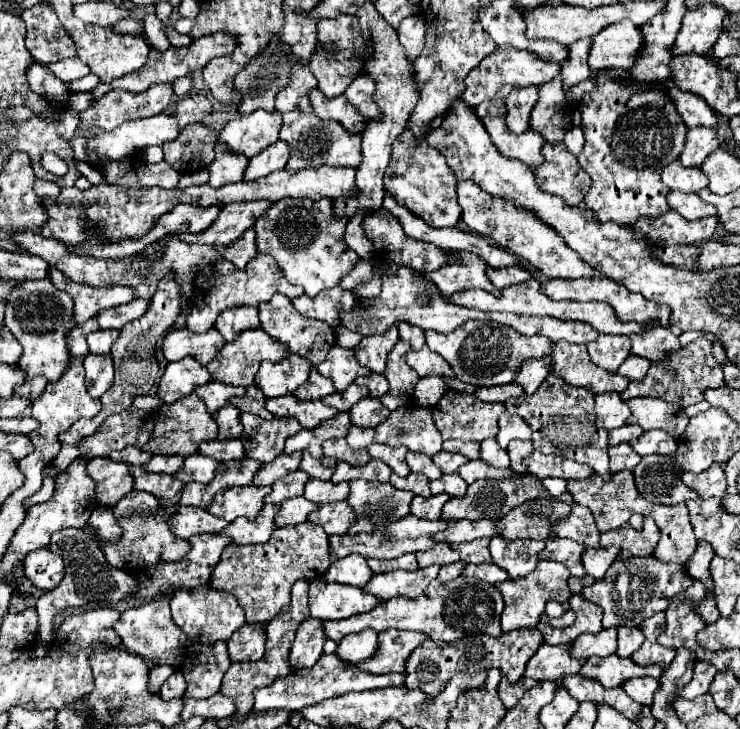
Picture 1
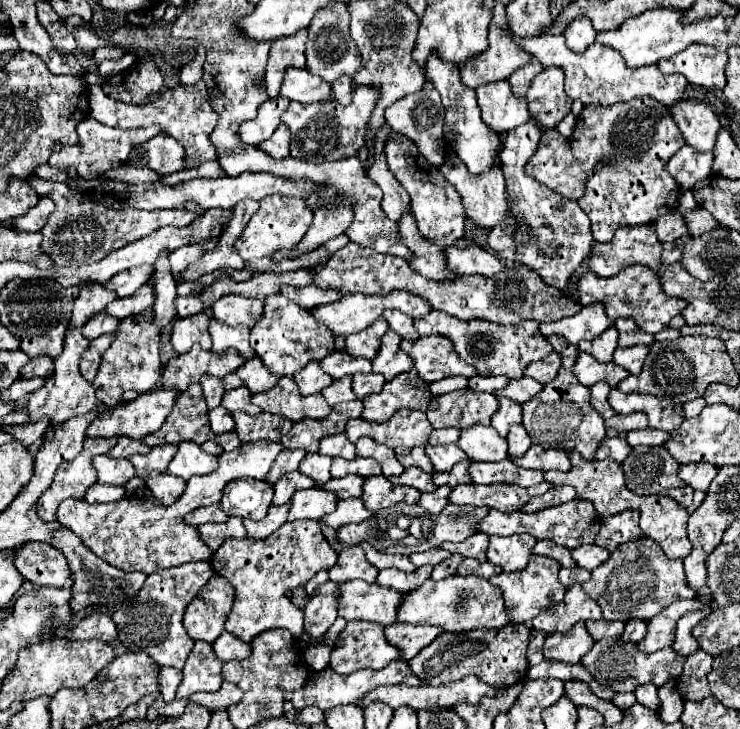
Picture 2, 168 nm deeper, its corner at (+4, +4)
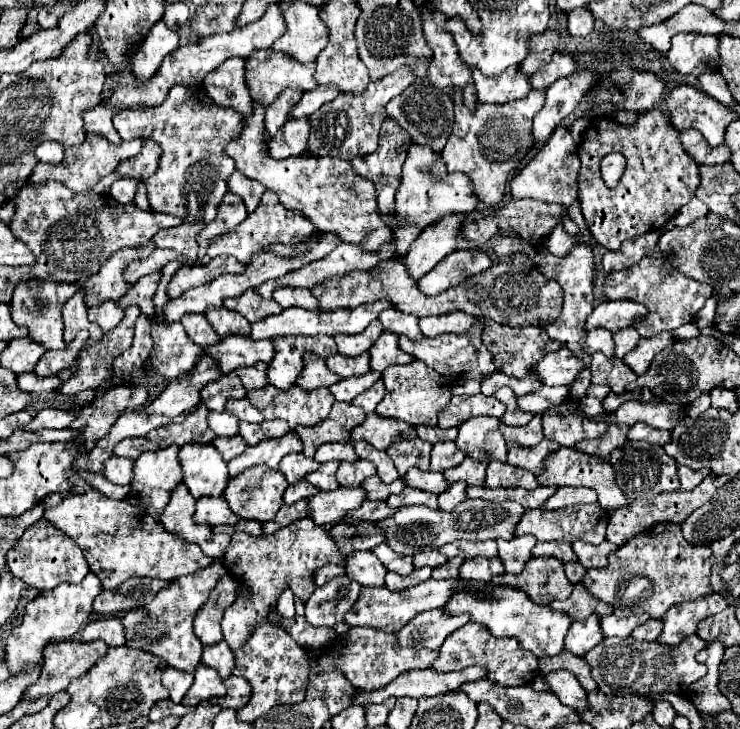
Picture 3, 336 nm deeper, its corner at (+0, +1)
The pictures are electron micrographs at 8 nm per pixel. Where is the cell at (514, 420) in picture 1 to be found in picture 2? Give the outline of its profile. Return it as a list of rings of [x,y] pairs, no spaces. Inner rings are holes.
[[[500,398],[500,408],[492,416],[492,426],[498,430],[502,438],[506,438],[512,424],[522,424],[522,408],[510,398]]]

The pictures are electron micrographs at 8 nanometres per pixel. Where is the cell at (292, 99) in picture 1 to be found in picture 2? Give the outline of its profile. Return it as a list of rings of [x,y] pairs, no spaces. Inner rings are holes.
[[[300,30],[294,36],[278,38],[272,42],[270,58],[266,66],[266,92],[272,100],[278,98],[278,90],[282,86],[286,66],[306,68],[304,48],[306,48],[306,30]]]

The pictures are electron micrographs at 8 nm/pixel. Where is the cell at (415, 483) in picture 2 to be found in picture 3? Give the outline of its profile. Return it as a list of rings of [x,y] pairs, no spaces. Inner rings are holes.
[[[410,469],[406,475],[404,475],[408,487],[414,487],[414,489],[422,489],[422,491],[428,491],[428,493],[436,493],[440,495],[442,491],[448,489],[448,481],[444,479],[442,473],[434,473],[434,471],[420,471],[420,469]]]

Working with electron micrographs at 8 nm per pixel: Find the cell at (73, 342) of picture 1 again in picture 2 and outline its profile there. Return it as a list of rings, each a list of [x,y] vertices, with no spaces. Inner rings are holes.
[[[84,284],[80,286],[80,294],[74,300],[74,312],[70,326],[82,328],[94,314],[102,312],[106,304],[116,300],[116,294],[102,284]]]

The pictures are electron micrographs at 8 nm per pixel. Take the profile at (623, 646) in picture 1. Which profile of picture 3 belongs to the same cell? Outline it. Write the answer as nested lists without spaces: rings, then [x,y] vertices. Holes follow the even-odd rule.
[[[650,619],[646,625],[640,625],[632,631],[632,637],[638,641],[656,641],[658,635],[662,633],[662,621],[660,619]]]

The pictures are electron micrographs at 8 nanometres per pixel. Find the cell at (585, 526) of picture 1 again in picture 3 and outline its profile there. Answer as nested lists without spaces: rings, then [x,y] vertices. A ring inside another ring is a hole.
[[[578,503],[562,509],[528,509],[522,517],[522,521],[516,527],[516,537],[518,535],[534,535],[538,541],[568,541],[574,543],[578,539],[600,545],[606,539],[606,527],[608,527],[608,513],[602,509],[598,503]]]

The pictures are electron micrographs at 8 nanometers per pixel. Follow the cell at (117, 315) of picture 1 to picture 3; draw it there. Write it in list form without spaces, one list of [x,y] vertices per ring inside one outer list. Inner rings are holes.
[[[152,273],[152,275],[146,275],[146,277],[140,277],[140,281],[136,281],[128,291],[126,295],[118,301],[118,305],[124,309],[128,305],[138,305],[142,309],[144,315],[152,317],[156,307],[154,307],[154,293],[156,293],[156,287],[160,283],[160,275],[162,273]]]

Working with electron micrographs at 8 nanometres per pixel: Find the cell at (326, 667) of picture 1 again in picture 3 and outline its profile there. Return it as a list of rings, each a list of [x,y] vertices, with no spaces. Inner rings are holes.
[[[466,667],[462,671],[438,673],[434,669],[424,671],[406,671],[396,681],[378,691],[360,691],[354,697],[354,705],[382,703],[388,697],[426,697],[426,695],[442,695],[450,691],[458,691],[464,683],[472,683],[486,677],[486,669],[482,667]]]

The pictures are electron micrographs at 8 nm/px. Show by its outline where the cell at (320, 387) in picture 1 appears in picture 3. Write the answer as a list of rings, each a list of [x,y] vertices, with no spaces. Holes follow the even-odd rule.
[[[306,353],[304,357],[304,369],[298,375],[296,385],[304,391],[314,391],[318,387],[330,387],[332,383],[338,383],[340,377],[332,373],[326,367],[326,359],[318,357],[316,353]]]

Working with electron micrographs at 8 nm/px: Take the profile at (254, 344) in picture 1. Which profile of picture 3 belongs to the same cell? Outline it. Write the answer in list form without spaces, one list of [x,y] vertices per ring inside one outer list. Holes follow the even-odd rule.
[[[220,307],[220,309],[206,309],[206,319],[212,323],[212,327],[224,337],[226,333],[236,333],[236,335],[248,335],[248,321],[238,315],[238,313],[232,313],[228,311],[226,307]]]

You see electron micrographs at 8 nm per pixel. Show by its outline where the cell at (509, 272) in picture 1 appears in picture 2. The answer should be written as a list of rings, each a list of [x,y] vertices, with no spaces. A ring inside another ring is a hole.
[[[450,246],[450,248],[446,248],[446,262],[452,272],[462,274],[462,276],[480,274],[480,276],[490,278],[490,276],[506,270],[504,262],[496,254],[492,254],[484,248],[478,248],[478,246],[464,248],[464,250]]]

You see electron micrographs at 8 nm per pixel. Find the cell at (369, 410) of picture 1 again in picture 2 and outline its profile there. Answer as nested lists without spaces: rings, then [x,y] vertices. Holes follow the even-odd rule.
[[[416,370],[400,374],[392,382],[386,382],[380,394],[372,394],[362,400],[364,410],[360,418],[368,422],[386,422],[400,408],[426,410],[432,398],[426,388],[428,384],[422,382]]]

